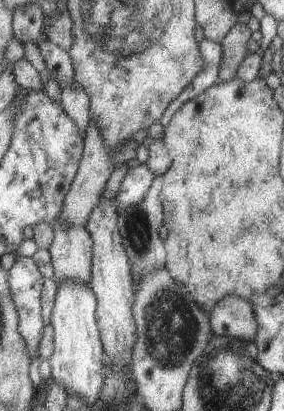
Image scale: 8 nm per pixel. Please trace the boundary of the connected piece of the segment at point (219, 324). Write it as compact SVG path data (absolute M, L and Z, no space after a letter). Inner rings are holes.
M239 296L224 297L210 313L210 322L217 336L233 336L254 341L259 324L254 305Z

